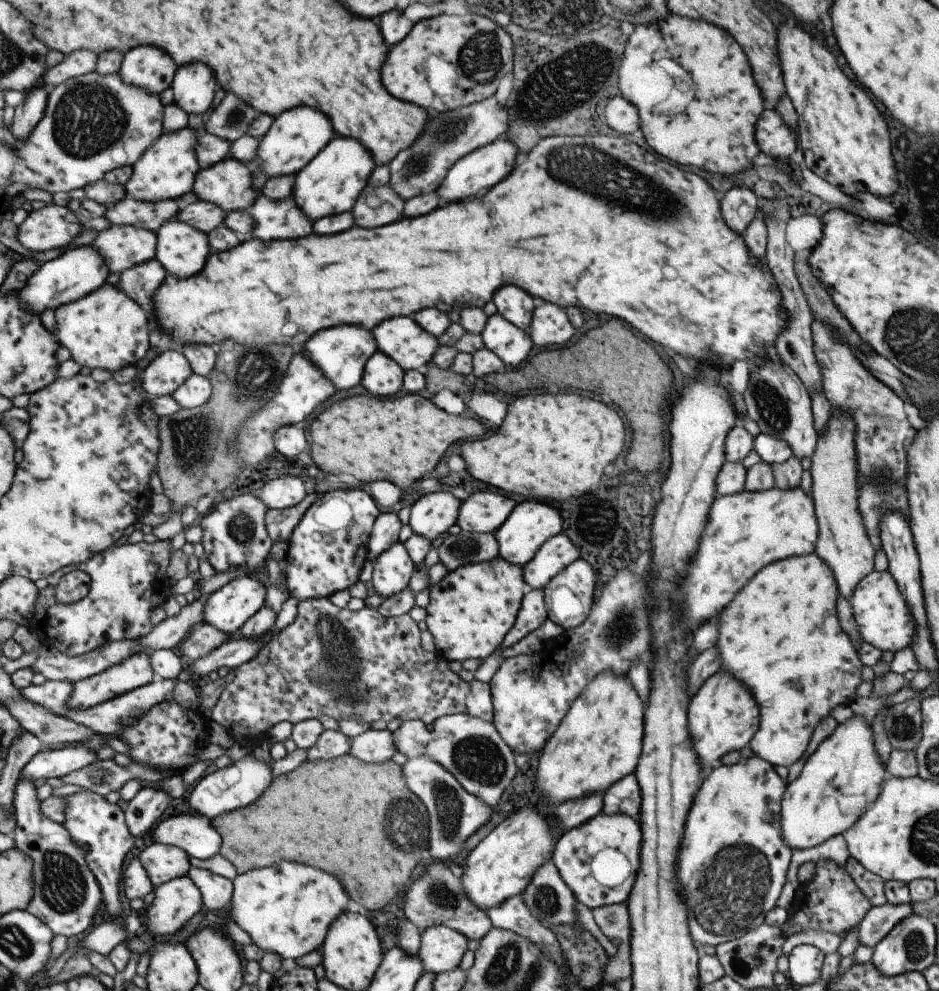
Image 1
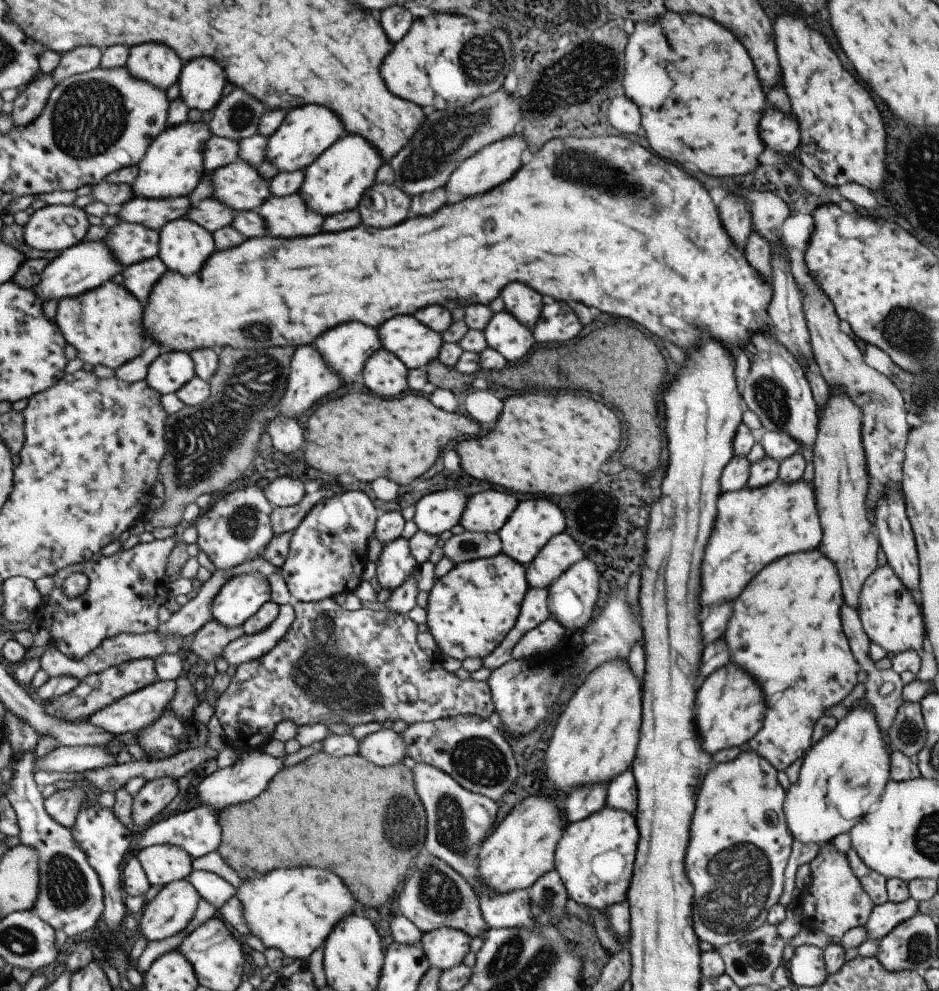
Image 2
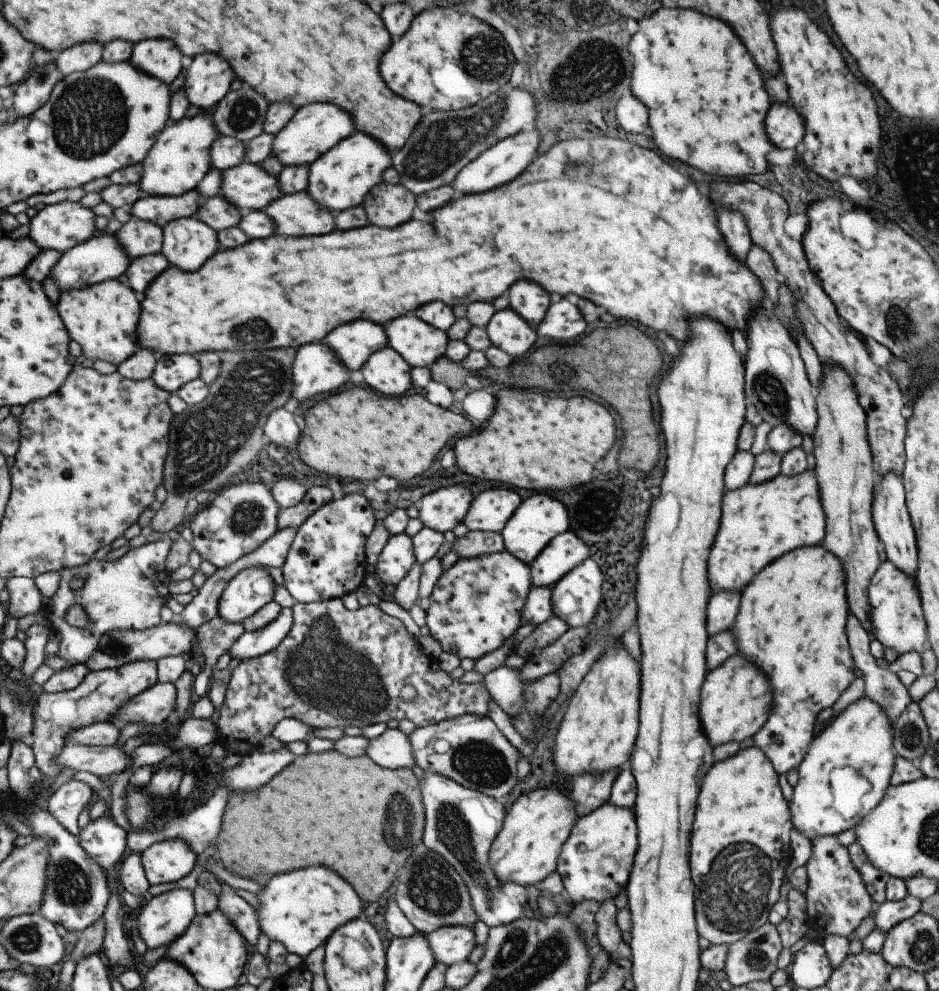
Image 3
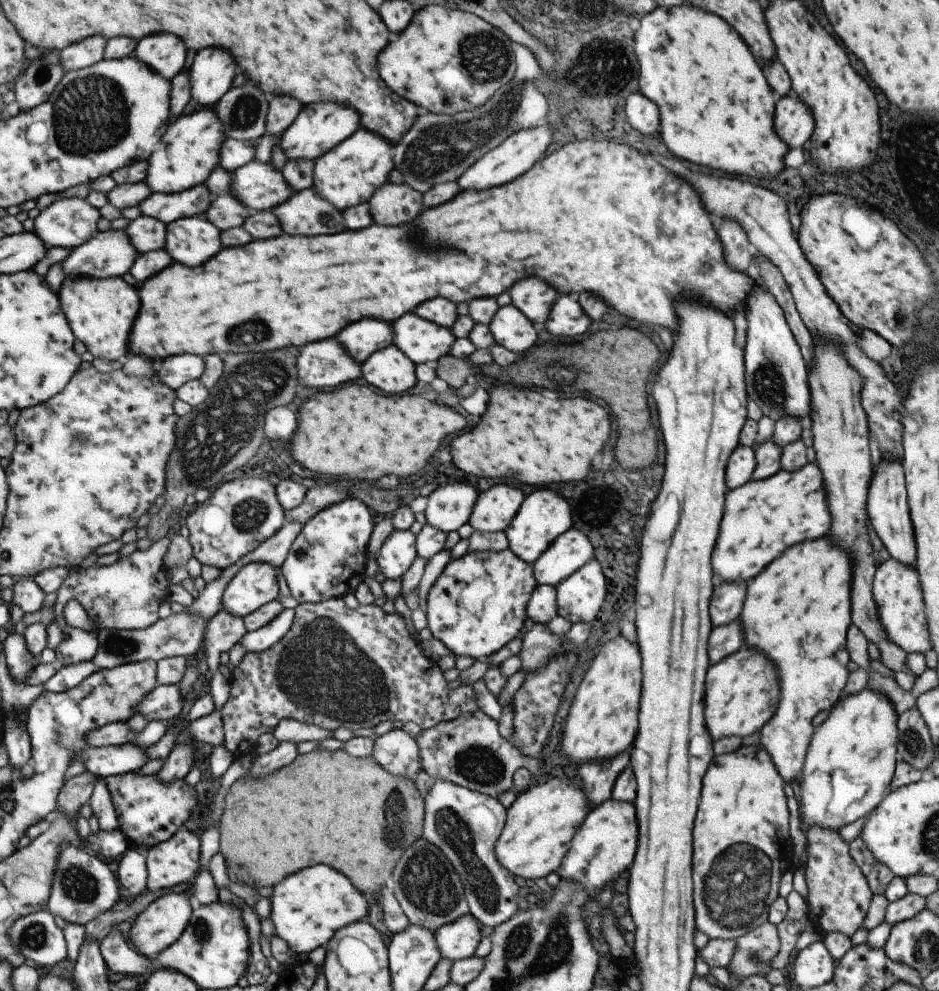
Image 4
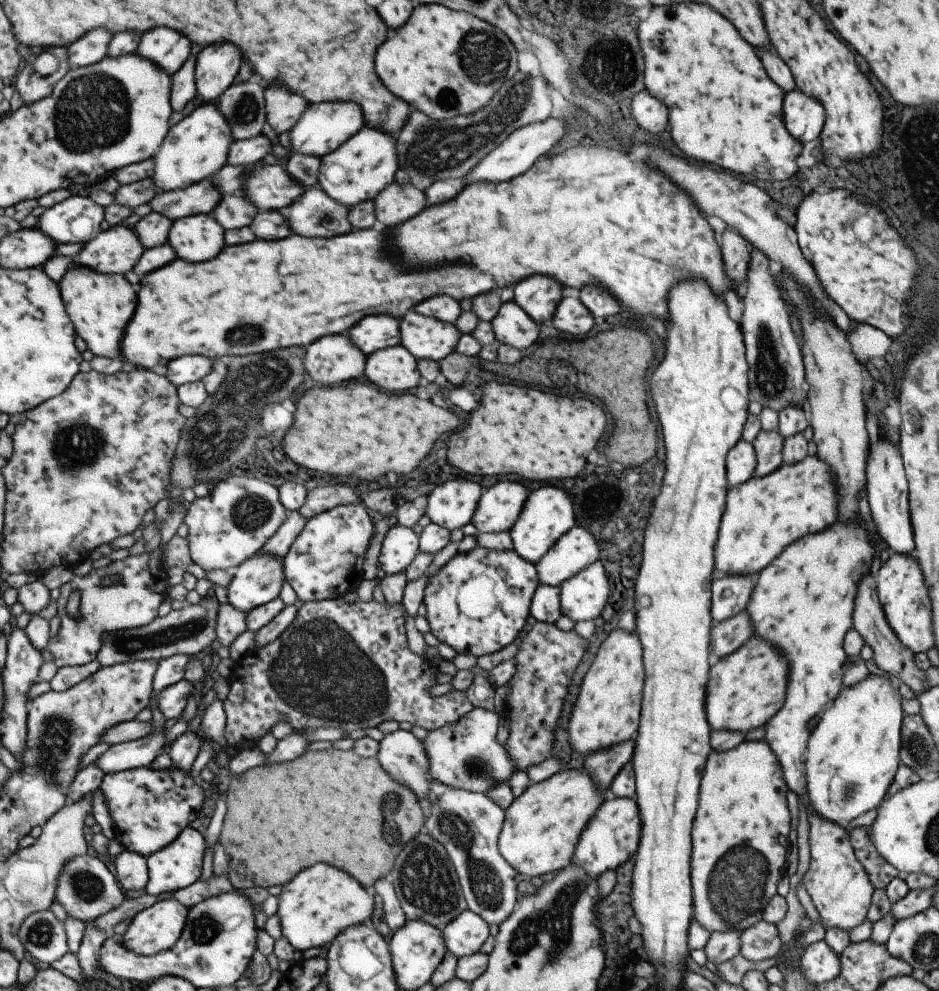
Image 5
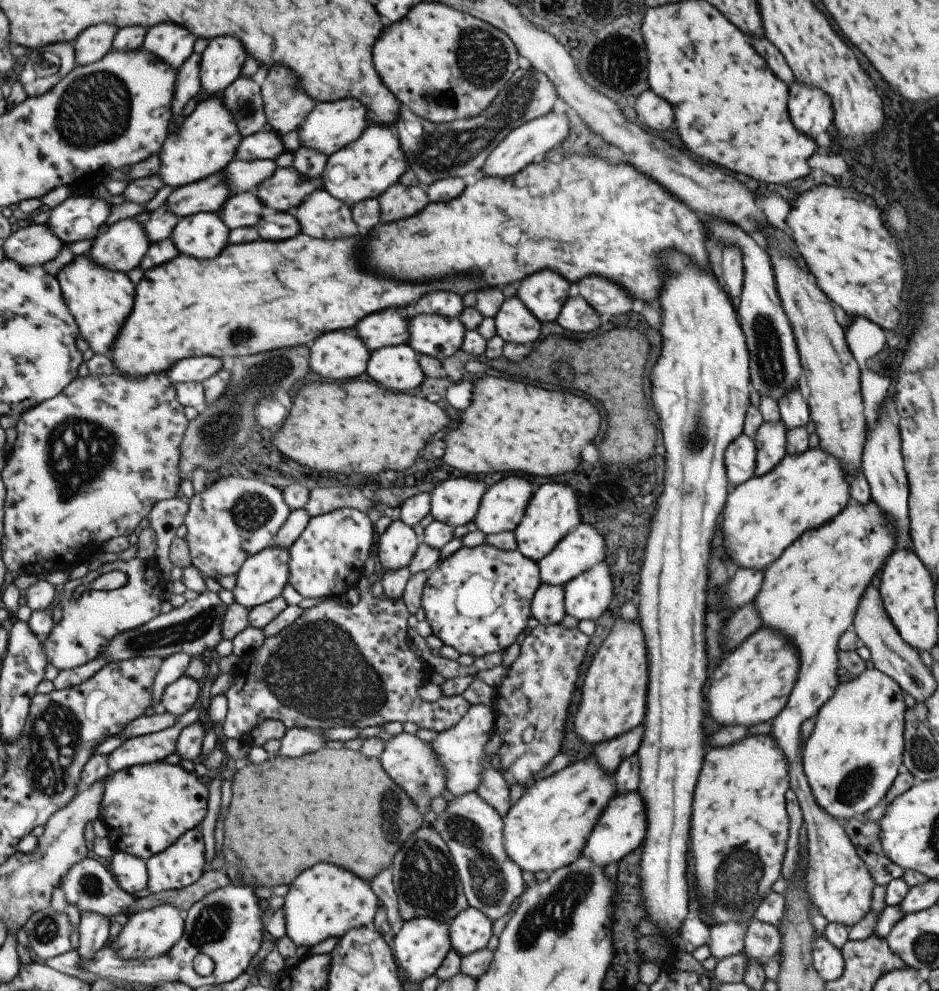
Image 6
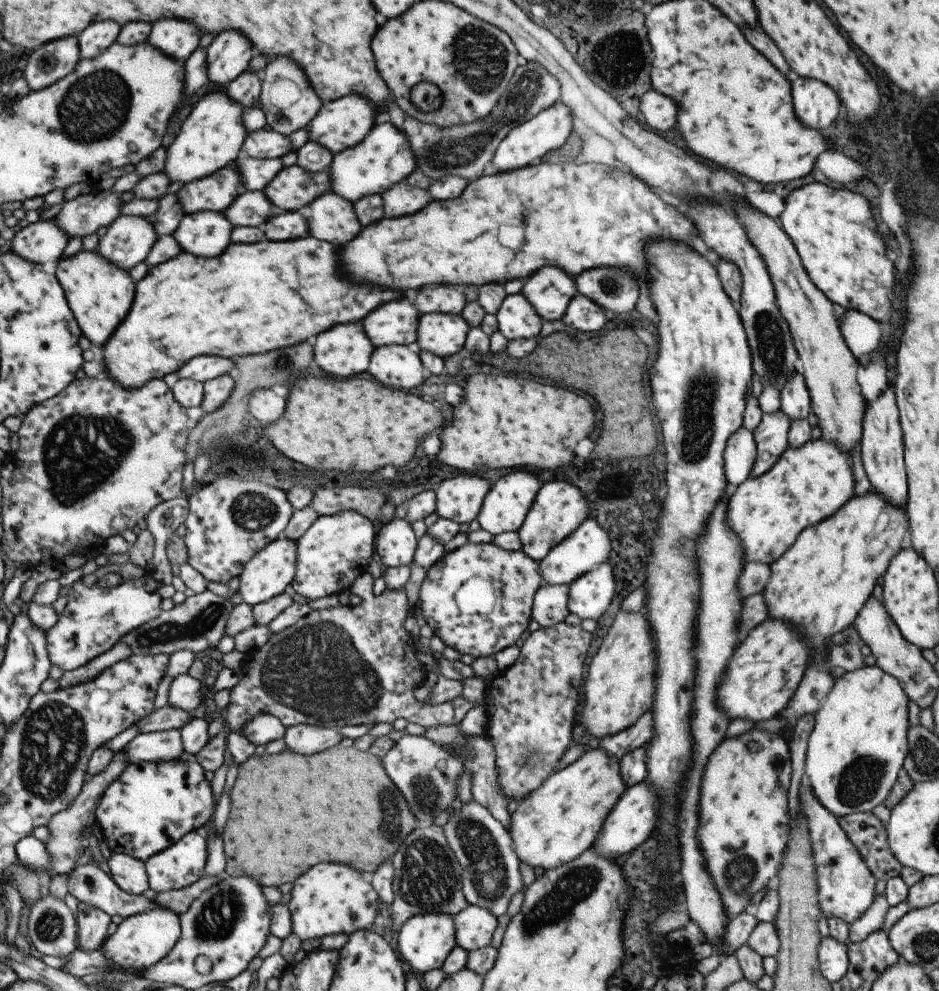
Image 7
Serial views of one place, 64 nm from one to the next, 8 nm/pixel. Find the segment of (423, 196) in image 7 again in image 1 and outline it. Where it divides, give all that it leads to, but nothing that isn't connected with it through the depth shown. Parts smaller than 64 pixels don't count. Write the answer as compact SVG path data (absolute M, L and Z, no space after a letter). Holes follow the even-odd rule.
M367 185L355 199L350 213L353 224L361 228L377 228L399 220L404 200L389 185Z

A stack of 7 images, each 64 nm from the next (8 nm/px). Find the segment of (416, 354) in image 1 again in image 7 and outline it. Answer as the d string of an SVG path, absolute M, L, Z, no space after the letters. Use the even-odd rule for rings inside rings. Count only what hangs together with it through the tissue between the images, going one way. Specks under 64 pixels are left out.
M423 313L416 326L416 350L425 349L442 359L458 353L470 326L463 317L445 313Z

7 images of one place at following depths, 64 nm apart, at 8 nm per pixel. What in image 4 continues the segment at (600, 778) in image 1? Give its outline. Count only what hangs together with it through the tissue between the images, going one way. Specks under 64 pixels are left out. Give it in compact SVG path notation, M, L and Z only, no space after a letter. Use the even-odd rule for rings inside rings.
M615 636L599 648L589 663L569 708L562 731L561 750L567 758L581 764L611 758L629 748L637 730L641 670L639 652L633 642Z

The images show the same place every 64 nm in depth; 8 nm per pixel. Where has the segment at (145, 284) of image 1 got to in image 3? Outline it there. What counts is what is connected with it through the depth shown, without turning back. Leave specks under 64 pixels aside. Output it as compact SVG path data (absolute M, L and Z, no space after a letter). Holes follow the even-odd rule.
M161 250L155 254L134 258L126 268L127 282L137 296L142 296L147 285L169 265Z

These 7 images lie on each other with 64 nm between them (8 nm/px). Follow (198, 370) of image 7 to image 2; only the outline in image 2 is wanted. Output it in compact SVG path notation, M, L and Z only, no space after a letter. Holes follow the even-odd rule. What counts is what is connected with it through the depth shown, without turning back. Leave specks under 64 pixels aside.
M163 351L148 366L144 381L160 395L176 392L195 376L194 364L185 351Z

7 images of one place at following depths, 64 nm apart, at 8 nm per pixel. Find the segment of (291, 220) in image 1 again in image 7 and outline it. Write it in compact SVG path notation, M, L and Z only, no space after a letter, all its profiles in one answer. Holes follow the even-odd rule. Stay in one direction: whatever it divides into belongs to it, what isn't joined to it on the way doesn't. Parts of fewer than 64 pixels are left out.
M329 192L313 199L302 212L309 222L311 236L331 244L343 244L357 236L361 230L353 210L352 202L337 193Z

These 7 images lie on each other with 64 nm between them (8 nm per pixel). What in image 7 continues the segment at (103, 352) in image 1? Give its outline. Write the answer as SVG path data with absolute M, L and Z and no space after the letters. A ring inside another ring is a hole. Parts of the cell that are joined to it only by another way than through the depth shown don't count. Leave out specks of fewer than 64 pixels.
M77 251L74 255L60 257L54 271L59 286L63 289L68 307L82 334L98 352L103 342L111 336L119 320L127 314L133 300L133 282L127 270L117 268L97 251Z

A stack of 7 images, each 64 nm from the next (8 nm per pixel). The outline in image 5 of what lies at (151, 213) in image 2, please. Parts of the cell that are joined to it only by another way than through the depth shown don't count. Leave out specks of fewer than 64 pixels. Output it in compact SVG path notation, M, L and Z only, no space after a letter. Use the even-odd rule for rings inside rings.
M211 177L185 188L159 191L147 204L151 211L170 218L172 222L188 216L209 214L223 196L212 180Z

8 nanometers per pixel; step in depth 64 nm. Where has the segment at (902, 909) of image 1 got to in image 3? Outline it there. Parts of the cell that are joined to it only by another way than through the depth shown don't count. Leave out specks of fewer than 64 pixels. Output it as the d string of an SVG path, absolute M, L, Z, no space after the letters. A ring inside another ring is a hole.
M909 894L898 901L883 901L875 912L875 928L886 933L902 920L911 918L920 910L920 900Z

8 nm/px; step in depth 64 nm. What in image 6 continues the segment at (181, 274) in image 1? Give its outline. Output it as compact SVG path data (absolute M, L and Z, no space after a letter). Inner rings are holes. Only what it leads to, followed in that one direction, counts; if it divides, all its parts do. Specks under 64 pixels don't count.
M198 212L180 217L170 234L175 248L193 258L213 258L227 246L230 229L217 213Z

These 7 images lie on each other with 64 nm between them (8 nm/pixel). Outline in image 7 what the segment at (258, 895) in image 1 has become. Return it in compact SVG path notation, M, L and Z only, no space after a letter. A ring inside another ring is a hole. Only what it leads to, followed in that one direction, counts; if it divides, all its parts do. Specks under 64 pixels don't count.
M317 864L293 882L293 890L286 904L291 933L302 941L323 938L328 934L350 935L356 930L367 930L377 912L377 898L378 894L371 886L368 875L343 864Z

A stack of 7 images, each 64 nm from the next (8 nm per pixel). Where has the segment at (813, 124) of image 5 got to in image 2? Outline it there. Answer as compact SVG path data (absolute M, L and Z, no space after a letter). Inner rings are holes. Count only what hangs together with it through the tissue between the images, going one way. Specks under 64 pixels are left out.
M772 106L765 110L759 120L758 133L765 149L785 155L791 154L801 140L798 122L793 114L782 113Z

